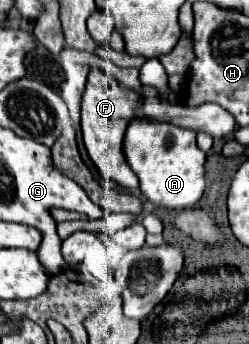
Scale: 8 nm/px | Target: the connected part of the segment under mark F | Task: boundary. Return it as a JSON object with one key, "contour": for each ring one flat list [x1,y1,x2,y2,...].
{"contour":[[93,68,87,78,87,88,81,100,81,130,83,144,87,148,89,158,93,160,99,174,109,182,117,182,123,188,135,190,139,188,139,180,135,172,131,172,129,164,123,156,123,136,127,124,135,118,135,108,139,108,139,92,129,88,121,88,119,82,107,76,103,70]]}

